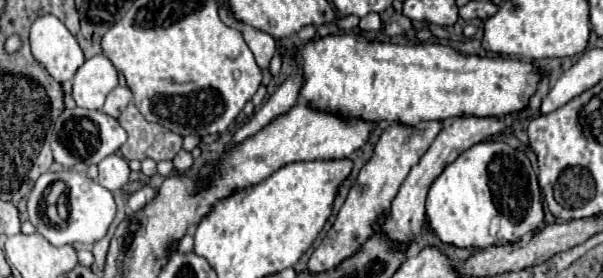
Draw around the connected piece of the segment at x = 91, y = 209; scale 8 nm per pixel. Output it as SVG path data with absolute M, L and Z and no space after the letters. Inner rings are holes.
M62 171L62 173L44 173L40 175L40 179L36 181L32 193L28 195L28 217L30 217L30 223L38 229L38 233L42 233L52 245L74 245L74 243L94 243L98 239L102 239L112 223L116 215L116 203L114 203L114 197L112 193L102 187L100 183L92 181L90 177L82 175L82 173L76 173L76 171ZM62 179L68 187L68 211L70 211L70 221L66 223L66 227L62 229L54 229L50 227L46 221L40 219L40 213L38 213L38 203L40 203L40 197L44 193L44 189L48 185L52 185L54 181Z

